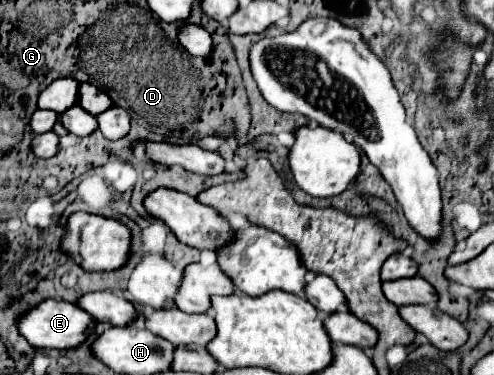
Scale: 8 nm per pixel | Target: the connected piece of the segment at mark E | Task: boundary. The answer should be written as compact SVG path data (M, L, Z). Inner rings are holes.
M45 300L41 302L37 308L29 310L25 316L19 318L17 322L21 334L27 338L27 342L31 346L35 346L37 350L47 350L47 348L55 348L55 350L69 350L69 348L79 348L89 332L95 328L95 320L89 318L89 314L79 308L77 304L71 302L57 302L57 300Z

